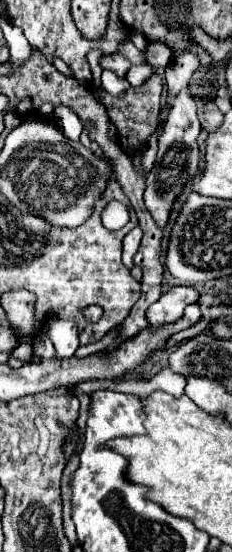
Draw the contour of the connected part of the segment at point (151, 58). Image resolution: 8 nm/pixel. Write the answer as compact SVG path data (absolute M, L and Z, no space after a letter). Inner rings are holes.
M149 40L147 42L147 48L143 50L143 56L145 56L145 62L151 64L153 68L165 68L169 64L169 58L171 58L171 48L159 40Z

